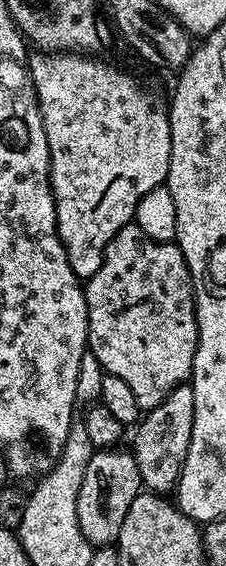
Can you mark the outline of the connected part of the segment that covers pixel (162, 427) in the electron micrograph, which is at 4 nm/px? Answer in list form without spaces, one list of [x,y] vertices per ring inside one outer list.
[[[189,383],[177,386],[157,407],[146,410],[145,416],[138,422],[138,429],[133,452],[144,486],[152,493],[170,494],[178,486],[185,455],[191,442],[193,387]]]

